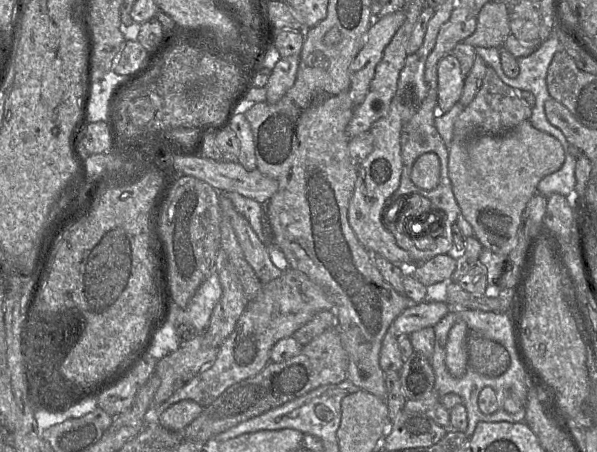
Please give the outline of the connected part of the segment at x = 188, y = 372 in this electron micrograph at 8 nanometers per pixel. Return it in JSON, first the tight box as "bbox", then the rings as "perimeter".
{"bbox":[153,334,219,405],"perimeter":[[[198,334],[190,341],[157,361],[155,373],[161,378],[153,404],[160,405],[176,391],[194,378],[203,369],[216,360],[219,348],[203,345],[203,334]]]}

